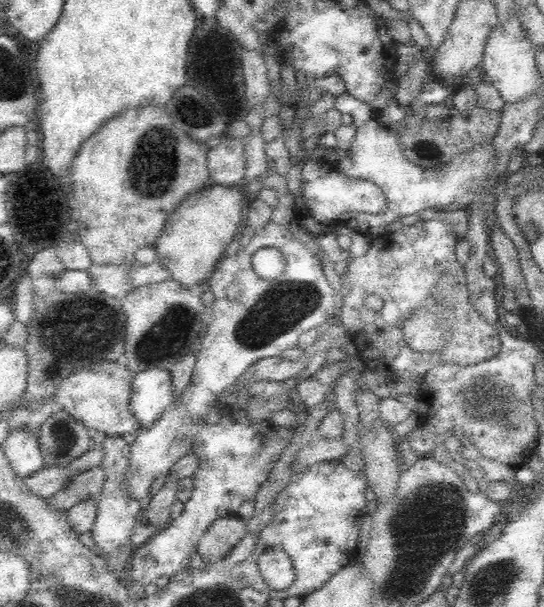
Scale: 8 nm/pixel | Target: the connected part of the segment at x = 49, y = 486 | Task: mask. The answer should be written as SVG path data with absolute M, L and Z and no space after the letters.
M43 465L37 473L27 477L25 483L33 493L37 493L45 499L51 499L55 493L59 493L63 487L67 487L75 475L77 473L71 471L69 467L45 467Z

